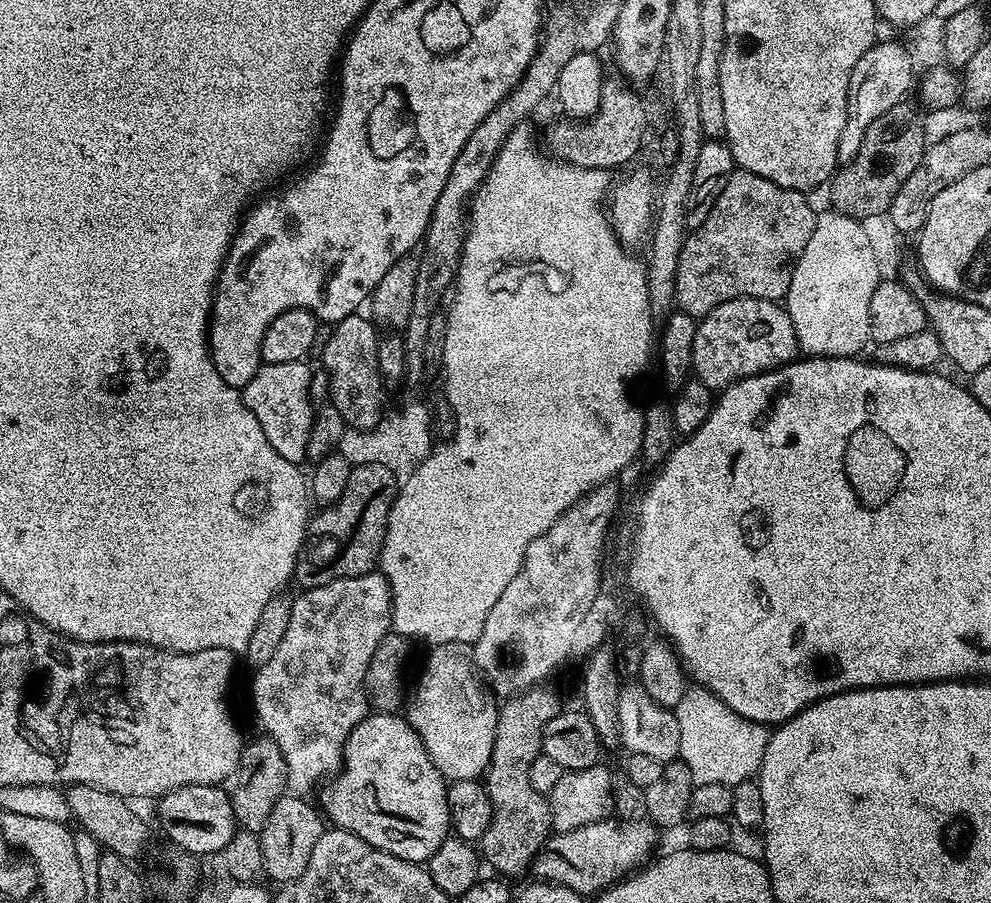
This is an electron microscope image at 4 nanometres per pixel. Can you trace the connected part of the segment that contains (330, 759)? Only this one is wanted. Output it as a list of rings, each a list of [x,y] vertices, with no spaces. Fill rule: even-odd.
[[[373,570],[361,576],[335,580],[326,586],[310,588],[299,594],[300,597],[297,595],[293,599],[290,620],[286,622],[286,630],[282,630],[282,640],[278,642],[274,654],[270,654],[270,662],[255,669],[252,708],[264,727],[261,729],[282,752],[288,771],[288,788],[293,793],[304,794],[307,788],[315,789],[343,765],[344,743],[352,727],[369,715],[363,676],[374,648],[390,631],[392,588],[384,575]]]

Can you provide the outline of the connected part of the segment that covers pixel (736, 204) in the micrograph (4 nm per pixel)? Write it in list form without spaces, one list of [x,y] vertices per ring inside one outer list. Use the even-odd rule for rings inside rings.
[[[743,170],[732,172],[726,182],[726,186],[722,186],[722,192],[718,194],[718,202],[714,202],[710,214],[706,214],[706,222],[702,222],[702,226],[691,229],[685,235],[684,245],[678,258],[678,270],[676,271],[676,303],[679,311],[684,312],[687,316],[702,318],[710,310],[722,306],[722,302],[737,300],[743,296],[758,298],[759,300],[783,301],[787,292],[790,290],[791,276],[794,274],[799,256],[806,249],[806,244],[810,240],[811,234],[814,233],[816,226],[817,209],[812,209],[811,202],[804,196],[807,195],[803,191],[795,188],[783,188],[753,172],[745,172]]]

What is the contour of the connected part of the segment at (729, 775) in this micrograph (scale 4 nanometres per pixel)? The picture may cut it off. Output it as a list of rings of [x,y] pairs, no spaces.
[[[699,686],[689,687],[688,692],[682,694],[682,702],[678,702],[674,716],[674,729],[681,735],[679,759],[688,767],[696,784],[724,783],[735,786],[759,773],[768,745],[769,725],[742,718],[742,714],[730,710],[726,702]]]

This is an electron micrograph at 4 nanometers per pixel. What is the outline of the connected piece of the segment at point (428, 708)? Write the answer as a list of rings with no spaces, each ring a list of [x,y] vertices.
[[[437,644],[429,652],[432,653],[420,672],[416,693],[406,700],[408,725],[424,743],[441,776],[449,781],[483,777],[496,745],[497,701],[486,691],[474,667],[469,645]]]

